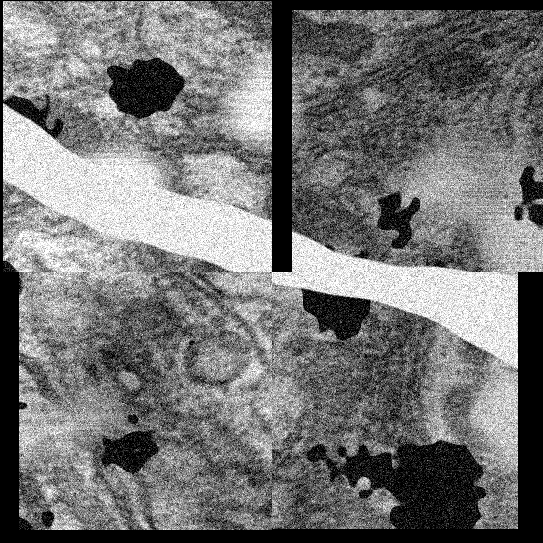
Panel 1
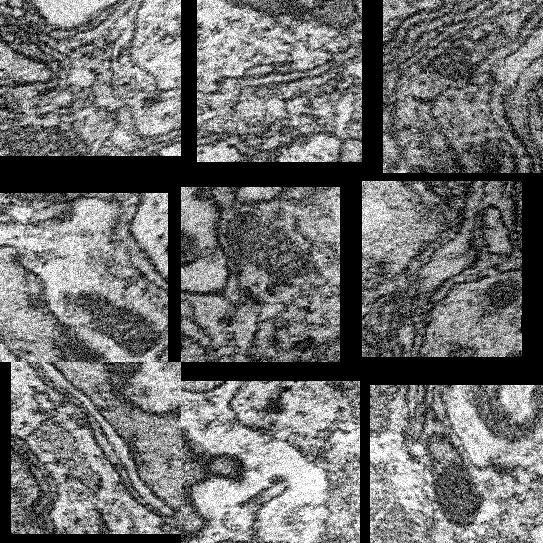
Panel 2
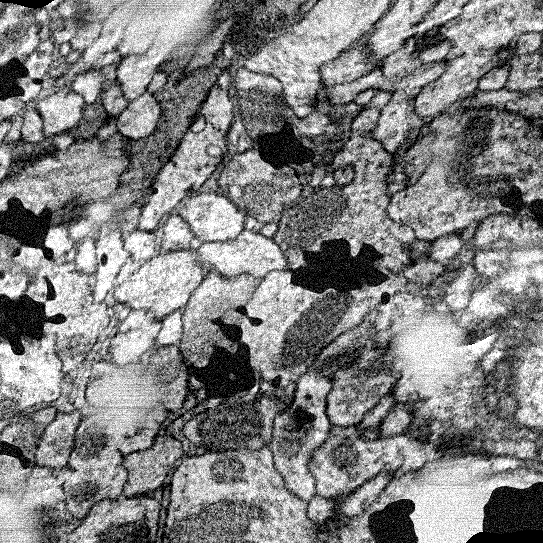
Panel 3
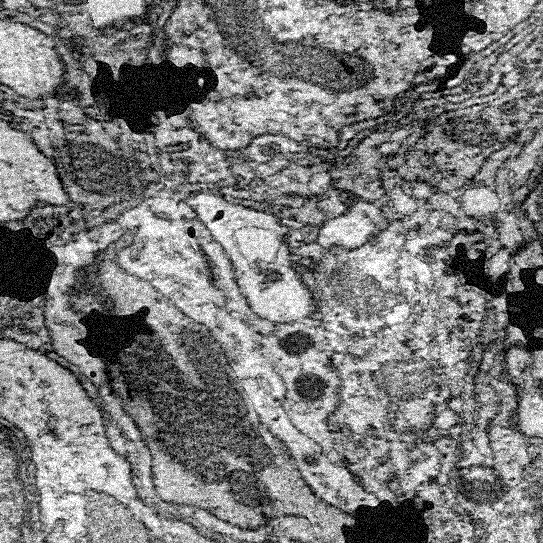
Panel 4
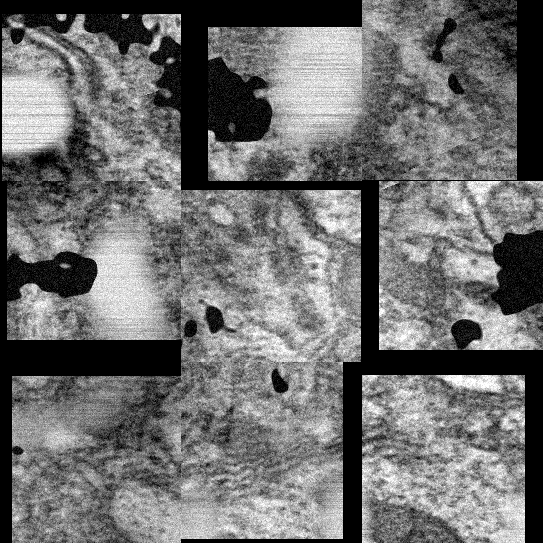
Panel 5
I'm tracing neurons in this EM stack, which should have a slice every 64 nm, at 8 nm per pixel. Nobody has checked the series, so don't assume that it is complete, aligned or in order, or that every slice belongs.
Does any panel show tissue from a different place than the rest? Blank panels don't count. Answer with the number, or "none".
3

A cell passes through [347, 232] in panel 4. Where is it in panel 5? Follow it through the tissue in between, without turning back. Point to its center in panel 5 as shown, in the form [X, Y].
[396, 344]

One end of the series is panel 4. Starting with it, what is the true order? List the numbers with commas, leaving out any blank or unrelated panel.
4, 5, 1, 2

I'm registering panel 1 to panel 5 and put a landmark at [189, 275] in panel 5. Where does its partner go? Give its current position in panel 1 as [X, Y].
[157, 312]

